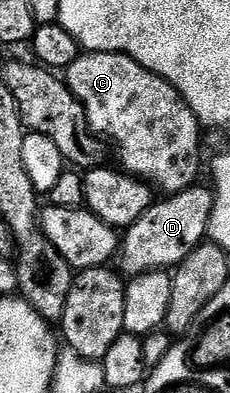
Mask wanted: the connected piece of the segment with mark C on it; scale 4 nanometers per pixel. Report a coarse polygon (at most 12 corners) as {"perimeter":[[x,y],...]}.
{"perimeter":[[120,51],[64,73],[121,170],[166,195],[199,182],[198,117]]}

